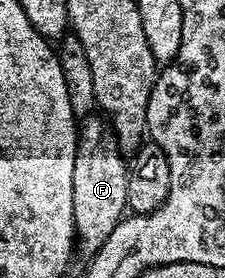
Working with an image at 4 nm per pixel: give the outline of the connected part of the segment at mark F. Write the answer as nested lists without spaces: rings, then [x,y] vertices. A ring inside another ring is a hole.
[[[100,115],[85,118],[79,126],[76,158],[72,171],[72,217],[76,253],[80,258],[95,257],[104,247],[104,239],[116,231],[127,212],[128,163],[119,147],[118,137]]]

